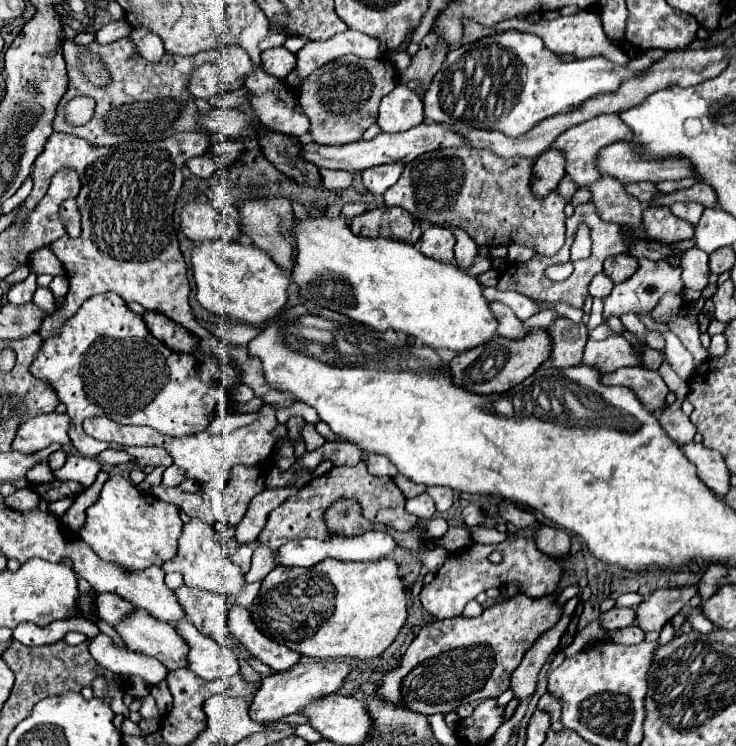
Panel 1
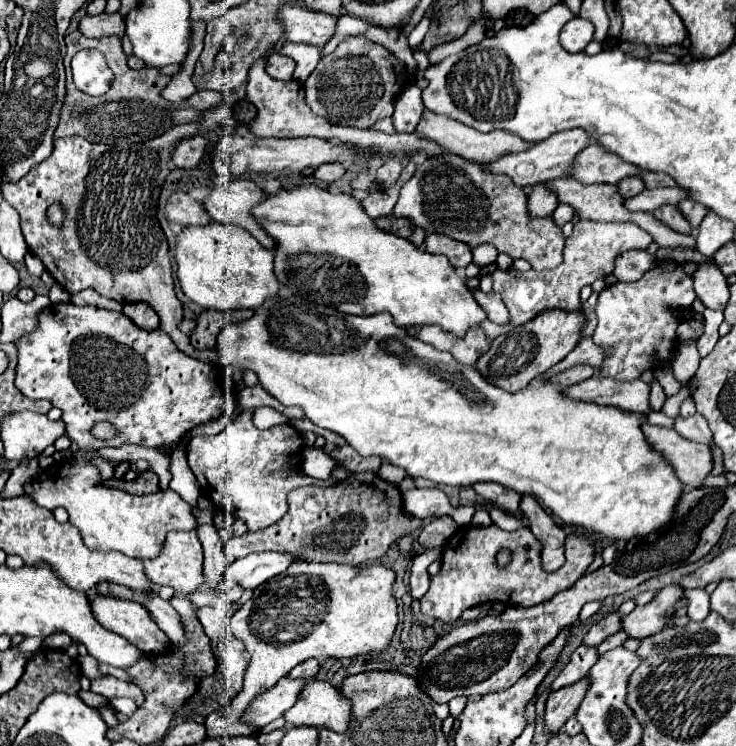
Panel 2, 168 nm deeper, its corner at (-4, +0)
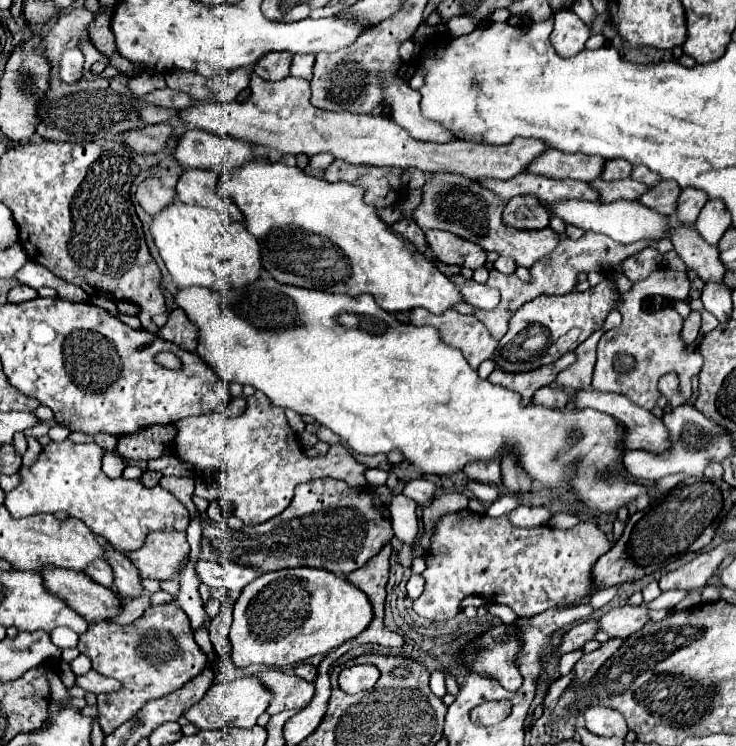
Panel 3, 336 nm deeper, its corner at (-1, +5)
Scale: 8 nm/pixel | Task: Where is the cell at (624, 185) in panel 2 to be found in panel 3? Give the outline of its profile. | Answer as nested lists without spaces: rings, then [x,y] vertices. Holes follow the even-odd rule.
[[[612,159],[606,161],[604,171],[602,171],[602,179],[604,181],[618,181],[618,179],[626,179],[632,173],[632,165],[628,161],[622,159]]]

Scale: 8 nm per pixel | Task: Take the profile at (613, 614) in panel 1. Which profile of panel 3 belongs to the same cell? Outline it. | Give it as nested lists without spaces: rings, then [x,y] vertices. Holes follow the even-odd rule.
[[[590,619],[584,623],[574,625],[566,635],[564,635],[564,643],[560,645],[560,653],[568,653],[568,651],[576,651],[582,649],[582,645],[586,645],[586,641],[594,639],[598,633],[598,621]]]

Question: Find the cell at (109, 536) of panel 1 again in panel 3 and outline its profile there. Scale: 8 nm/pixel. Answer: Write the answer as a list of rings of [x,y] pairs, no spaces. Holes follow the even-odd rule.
[[[50,443],[38,455],[32,467],[22,467],[22,483],[6,495],[6,509],[12,517],[28,517],[36,513],[66,511],[70,517],[82,519],[94,535],[106,539],[120,553],[132,553],[140,549],[146,535],[152,531],[184,531],[190,523],[186,507],[162,487],[146,489],[140,481],[110,479],[100,469],[100,457],[104,451],[94,443]],[[54,451],[54,453],[52,453]]]

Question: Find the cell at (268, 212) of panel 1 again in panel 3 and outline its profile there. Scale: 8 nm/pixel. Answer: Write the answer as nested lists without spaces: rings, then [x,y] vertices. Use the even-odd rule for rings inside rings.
[[[214,169],[184,171],[184,175],[180,177],[180,181],[176,185],[178,199],[182,199],[182,203],[190,203],[190,205],[220,209],[220,211],[228,213],[234,221],[244,223],[244,215],[234,205],[234,201],[230,197],[218,195],[218,177],[220,177],[220,173]]]

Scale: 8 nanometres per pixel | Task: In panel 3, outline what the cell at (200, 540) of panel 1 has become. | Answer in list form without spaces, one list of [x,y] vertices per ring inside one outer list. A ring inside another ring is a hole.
[[[154,531],[146,537],[146,543],[128,557],[144,579],[168,581],[178,575],[188,553],[190,545],[186,541],[186,531]]]

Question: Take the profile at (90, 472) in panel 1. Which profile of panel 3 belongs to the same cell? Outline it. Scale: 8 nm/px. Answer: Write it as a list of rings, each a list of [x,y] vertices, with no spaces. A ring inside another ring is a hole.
[[[106,453],[102,457],[102,471],[108,477],[120,477],[122,471],[124,471],[124,467],[126,467],[126,461],[120,455],[116,455],[116,453]]]

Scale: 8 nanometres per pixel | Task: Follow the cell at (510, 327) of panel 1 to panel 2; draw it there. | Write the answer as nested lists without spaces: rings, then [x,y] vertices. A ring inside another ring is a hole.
[[[473,290],[473,298],[481,304],[481,308],[485,310],[485,314],[491,322],[505,324],[509,320],[509,312],[507,312],[507,308],[505,308],[505,304],[497,292],[483,294],[481,290]]]

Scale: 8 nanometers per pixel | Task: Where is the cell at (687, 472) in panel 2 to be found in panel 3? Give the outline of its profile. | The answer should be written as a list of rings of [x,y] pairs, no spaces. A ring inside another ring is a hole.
[[[578,391],[574,395],[574,407],[578,409],[584,409],[584,407],[592,407],[596,411],[602,411],[602,413],[608,413],[612,417],[616,417],[622,425],[626,425],[628,429],[628,435],[624,439],[626,443],[626,449],[644,449],[644,451],[650,451],[650,453],[664,453],[672,447],[672,441],[670,441],[670,433],[664,425],[662,419],[654,417],[650,411],[634,405],[632,401],[628,401],[624,395],[618,395],[618,393],[600,393],[600,391]]]

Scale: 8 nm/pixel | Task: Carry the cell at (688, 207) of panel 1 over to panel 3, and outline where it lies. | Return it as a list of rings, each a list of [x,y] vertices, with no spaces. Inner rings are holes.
[[[684,189],[678,197],[678,213],[676,213],[676,219],[684,225],[694,225],[698,213],[702,211],[702,207],[706,205],[708,197],[704,191],[700,189]]]

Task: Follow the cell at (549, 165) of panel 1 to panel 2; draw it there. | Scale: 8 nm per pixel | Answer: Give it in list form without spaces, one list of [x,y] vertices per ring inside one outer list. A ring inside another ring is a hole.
[[[533,184],[525,188],[527,210],[533,218],[547,218],[557,208],[557,196],[545,184]]]

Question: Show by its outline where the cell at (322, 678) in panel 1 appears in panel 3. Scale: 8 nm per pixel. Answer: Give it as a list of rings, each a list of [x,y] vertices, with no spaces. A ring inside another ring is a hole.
[[[256,677],[236,679],[236,681],[230,681],[230,683],[220,683],[220,685],[210,687],[206,691],[204,699],[194,703],[194,707],[190,707],[184,715],[198,729],[224,729],[224,727],[244,727],[244,729],[248,729],[248,727],[256,725],[256,719],[268,709],[272,697],[274,695],[270,693],[270,689],[266,689],[266,685],[262,685]]]

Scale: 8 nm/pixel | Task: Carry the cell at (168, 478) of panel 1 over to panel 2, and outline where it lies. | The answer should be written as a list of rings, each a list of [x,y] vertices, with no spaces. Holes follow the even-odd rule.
[[[183,440],[181,448],[171,452],[171,490],[175,490],[189,506],[197,506],[197,498],[199,498],[199,486],[197,480],[193,478],[193,472],[189,470],[187,462],[185,462],[185,448],[187,448],[189,440]]]

